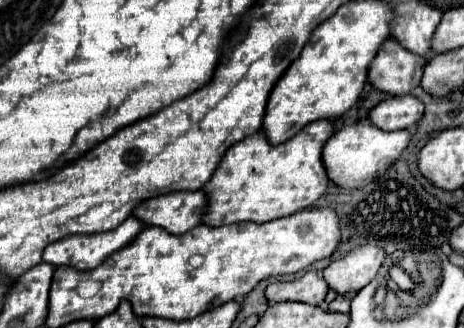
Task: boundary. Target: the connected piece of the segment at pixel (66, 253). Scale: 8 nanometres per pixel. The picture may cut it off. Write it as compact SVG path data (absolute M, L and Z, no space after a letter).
M128 218L124 224L110 232L90 236L68 236L46 246L42 262L54 266L72 266L78 270L92 270L100 266L112 252L130 244L140 230L142 222L138 218Z

